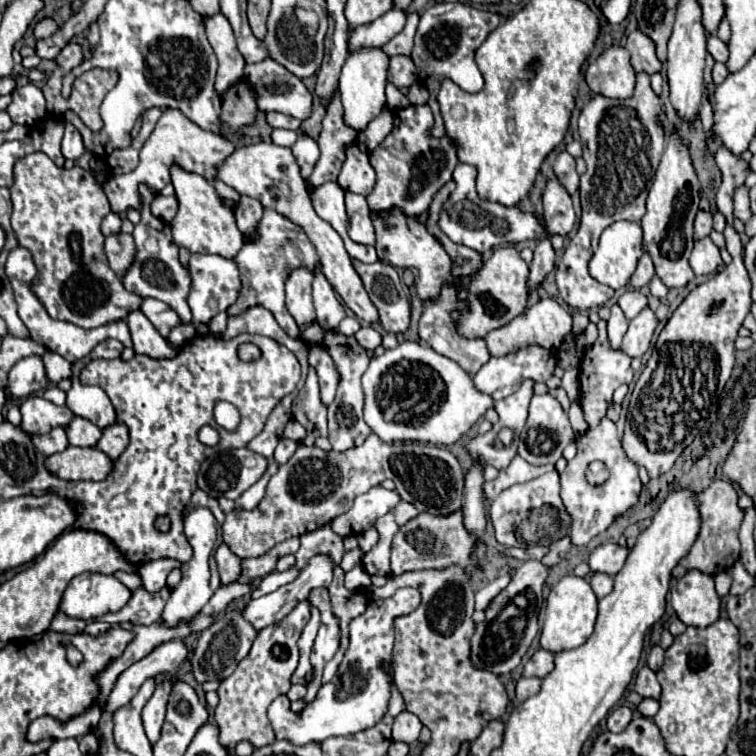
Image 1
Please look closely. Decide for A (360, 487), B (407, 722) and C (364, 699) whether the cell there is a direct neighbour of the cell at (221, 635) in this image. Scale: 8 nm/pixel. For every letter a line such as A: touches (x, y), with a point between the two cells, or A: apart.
A: apart
B: apart
C: apart

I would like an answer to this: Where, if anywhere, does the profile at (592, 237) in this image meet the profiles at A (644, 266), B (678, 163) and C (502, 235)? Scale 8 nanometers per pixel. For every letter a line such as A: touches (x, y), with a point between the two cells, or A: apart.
A: apart
B: touches (654, 177)
C: apart

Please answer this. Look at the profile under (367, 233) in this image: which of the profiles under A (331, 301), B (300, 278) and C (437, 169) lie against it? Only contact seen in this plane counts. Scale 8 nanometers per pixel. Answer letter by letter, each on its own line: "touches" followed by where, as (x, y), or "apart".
A: apart
B: apart
C: touches (368, 206)

